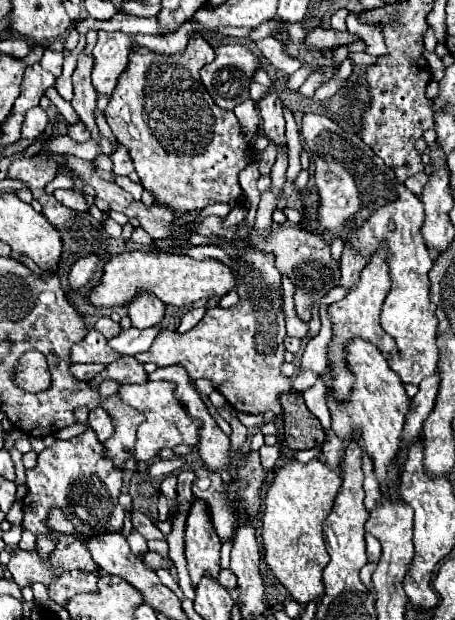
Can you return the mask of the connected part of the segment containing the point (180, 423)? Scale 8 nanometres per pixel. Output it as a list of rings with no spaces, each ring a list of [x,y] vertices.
[[[146,382],[144,386],[124,384],[120,386],[118,396],[124,404],[136,408],[144,416],[144,422],[138,426],[138,434],[136,434],[136,446],[134,446],[136,464],[154,460],[162,448],[174,448],[180,444],[196,446],[200,424],[188,418],[188,414],[184,414],[184,408],[180,406],[180,402],[172,398],[172,386],[168,386],[168,382]]]

